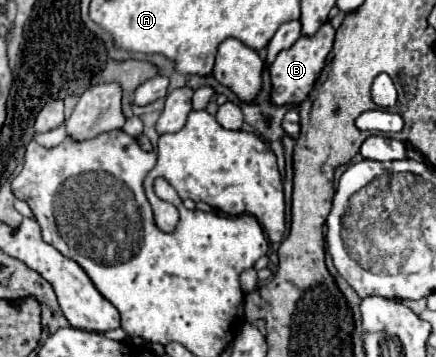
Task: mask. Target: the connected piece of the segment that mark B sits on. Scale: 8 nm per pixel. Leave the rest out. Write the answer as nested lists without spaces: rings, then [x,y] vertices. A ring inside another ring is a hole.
[[[327,21],[321,25],[321,29],[315,35],[301,35],[293,47],[281,51],[277,55],[277,59],[271,65],[271,103],[275,107],[285,107],[285,105],[293,105],[299,107],[301,103],[305,103],[305,99],[309,99],[315,83],[319,81],[321,71],[327,65],[327,57],[333,49],[333,41],[335,41],[335,27]]]

